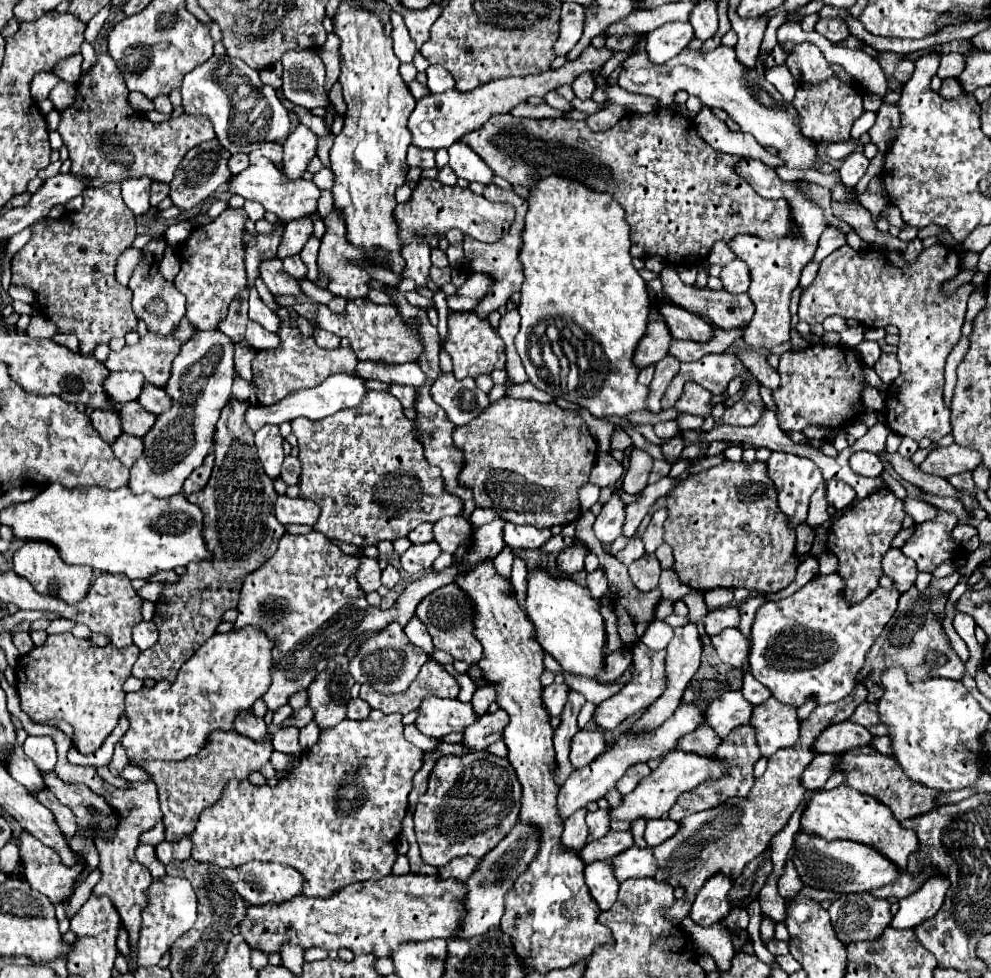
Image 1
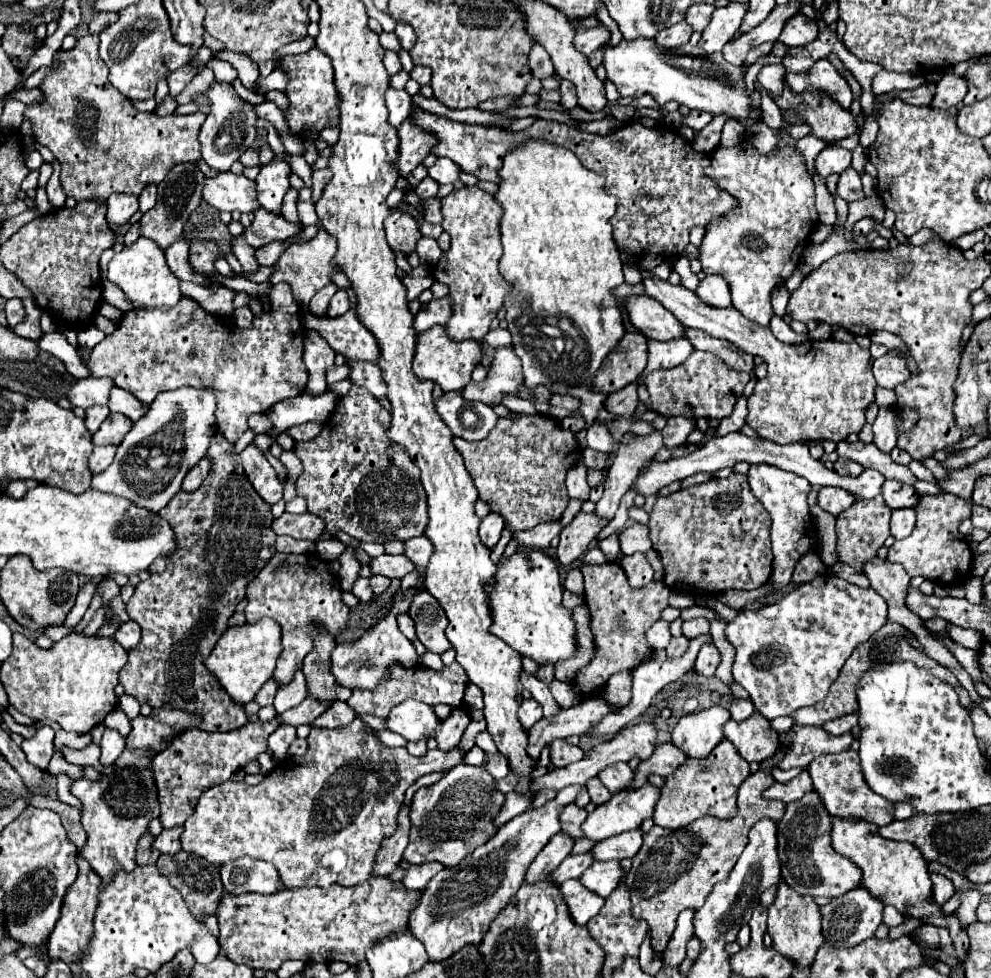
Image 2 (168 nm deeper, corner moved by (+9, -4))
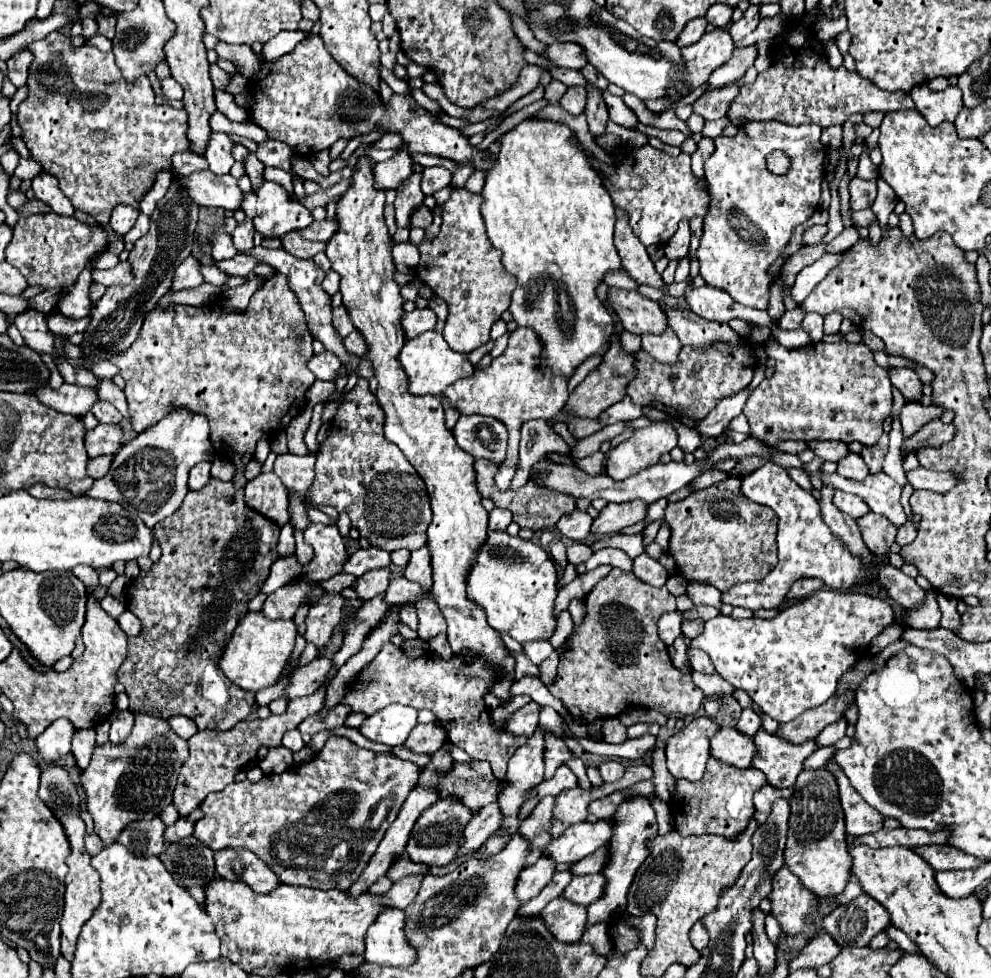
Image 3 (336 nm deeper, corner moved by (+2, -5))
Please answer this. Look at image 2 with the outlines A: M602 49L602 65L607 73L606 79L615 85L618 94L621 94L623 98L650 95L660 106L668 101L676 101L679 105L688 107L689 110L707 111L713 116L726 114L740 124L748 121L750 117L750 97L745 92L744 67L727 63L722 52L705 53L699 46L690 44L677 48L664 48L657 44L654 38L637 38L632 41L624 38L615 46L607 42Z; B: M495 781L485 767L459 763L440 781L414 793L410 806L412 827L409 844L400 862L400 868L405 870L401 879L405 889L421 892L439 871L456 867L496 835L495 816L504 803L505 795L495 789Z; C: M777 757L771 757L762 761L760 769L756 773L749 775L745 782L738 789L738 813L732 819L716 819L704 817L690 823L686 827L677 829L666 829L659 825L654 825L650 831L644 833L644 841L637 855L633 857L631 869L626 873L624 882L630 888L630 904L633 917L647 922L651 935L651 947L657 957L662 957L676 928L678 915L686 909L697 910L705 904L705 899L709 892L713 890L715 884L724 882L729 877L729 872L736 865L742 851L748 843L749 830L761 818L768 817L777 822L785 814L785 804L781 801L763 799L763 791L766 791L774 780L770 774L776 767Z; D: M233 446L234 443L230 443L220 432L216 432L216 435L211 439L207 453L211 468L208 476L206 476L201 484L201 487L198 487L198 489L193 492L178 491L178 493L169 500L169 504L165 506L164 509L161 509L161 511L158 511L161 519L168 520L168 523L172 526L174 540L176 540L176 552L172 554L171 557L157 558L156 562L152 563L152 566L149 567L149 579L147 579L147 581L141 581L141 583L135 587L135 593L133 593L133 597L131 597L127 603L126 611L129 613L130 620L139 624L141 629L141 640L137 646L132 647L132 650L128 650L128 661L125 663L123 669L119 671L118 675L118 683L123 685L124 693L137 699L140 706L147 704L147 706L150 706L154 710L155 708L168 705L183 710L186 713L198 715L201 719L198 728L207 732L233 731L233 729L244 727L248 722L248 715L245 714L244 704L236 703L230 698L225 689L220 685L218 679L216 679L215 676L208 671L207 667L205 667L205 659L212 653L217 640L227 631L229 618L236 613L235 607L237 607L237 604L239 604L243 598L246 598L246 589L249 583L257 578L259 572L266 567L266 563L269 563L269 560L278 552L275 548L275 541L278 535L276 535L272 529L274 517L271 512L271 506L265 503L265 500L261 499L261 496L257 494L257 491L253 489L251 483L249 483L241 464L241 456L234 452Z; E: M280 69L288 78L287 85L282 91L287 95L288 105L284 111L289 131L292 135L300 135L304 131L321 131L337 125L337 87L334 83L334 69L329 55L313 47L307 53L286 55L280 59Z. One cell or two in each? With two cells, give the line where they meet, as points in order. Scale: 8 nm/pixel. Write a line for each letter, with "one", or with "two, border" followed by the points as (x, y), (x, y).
A: one
B: two, border (402, 859), (404, 858), (408, 862), (416, 864), (436, 861), (446, 867)
C: one
D: one
E: one

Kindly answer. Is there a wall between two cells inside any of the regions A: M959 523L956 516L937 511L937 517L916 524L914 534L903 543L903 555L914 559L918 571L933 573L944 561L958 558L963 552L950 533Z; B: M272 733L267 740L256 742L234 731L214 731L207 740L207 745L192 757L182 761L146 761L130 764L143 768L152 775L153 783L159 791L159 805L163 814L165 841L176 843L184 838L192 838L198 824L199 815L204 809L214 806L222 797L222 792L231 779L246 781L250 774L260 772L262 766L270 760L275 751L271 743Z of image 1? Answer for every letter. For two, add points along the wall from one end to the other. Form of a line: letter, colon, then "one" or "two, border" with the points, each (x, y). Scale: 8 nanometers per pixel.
A: one
B: one

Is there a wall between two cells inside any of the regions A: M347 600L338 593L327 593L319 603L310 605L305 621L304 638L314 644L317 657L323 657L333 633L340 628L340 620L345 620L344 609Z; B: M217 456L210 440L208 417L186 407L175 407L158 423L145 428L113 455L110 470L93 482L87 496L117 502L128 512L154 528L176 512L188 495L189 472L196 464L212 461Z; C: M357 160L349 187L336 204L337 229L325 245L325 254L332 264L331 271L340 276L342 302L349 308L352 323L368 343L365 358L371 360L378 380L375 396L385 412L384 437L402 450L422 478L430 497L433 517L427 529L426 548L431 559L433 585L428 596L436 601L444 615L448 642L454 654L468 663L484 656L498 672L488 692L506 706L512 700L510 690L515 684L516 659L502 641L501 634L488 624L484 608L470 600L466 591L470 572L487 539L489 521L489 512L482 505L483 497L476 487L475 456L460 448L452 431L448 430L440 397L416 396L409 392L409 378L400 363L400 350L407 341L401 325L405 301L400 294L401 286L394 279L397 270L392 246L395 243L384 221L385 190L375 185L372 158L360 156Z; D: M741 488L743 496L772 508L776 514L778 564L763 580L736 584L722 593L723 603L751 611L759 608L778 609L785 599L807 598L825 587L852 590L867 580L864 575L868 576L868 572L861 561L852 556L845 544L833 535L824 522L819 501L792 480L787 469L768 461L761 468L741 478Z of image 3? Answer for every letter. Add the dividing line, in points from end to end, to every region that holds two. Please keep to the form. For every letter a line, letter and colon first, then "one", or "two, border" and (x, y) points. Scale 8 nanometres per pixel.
A: one
B: one
C: one
D: two, border (825, 586), (817, 577), (800, 577), (789, 588), (786, 595), (787, 598)

